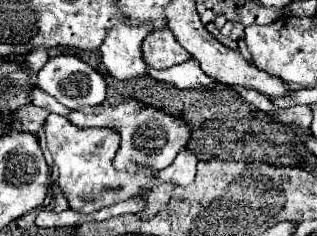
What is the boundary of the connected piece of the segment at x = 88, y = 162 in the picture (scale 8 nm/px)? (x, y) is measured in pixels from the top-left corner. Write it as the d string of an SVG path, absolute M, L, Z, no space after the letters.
M49 115L45 135L47 135L47 149L53 155L55 167L59 171L57 183L67 195L71 209L77 213L87 215L99 211L105 205L125 201L155 177L153 171L127 175L113 169L111 163L120 143L119 134L113 129L97 127L80 129L61 115Z

